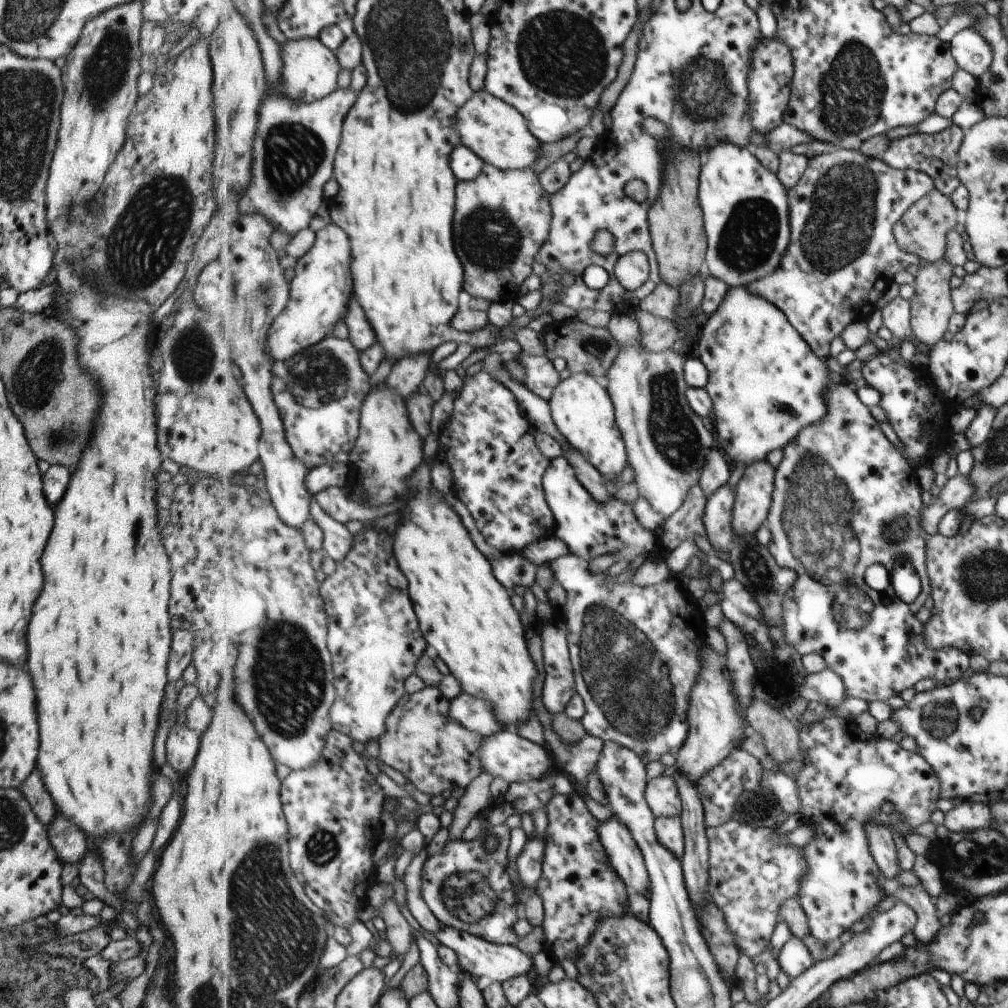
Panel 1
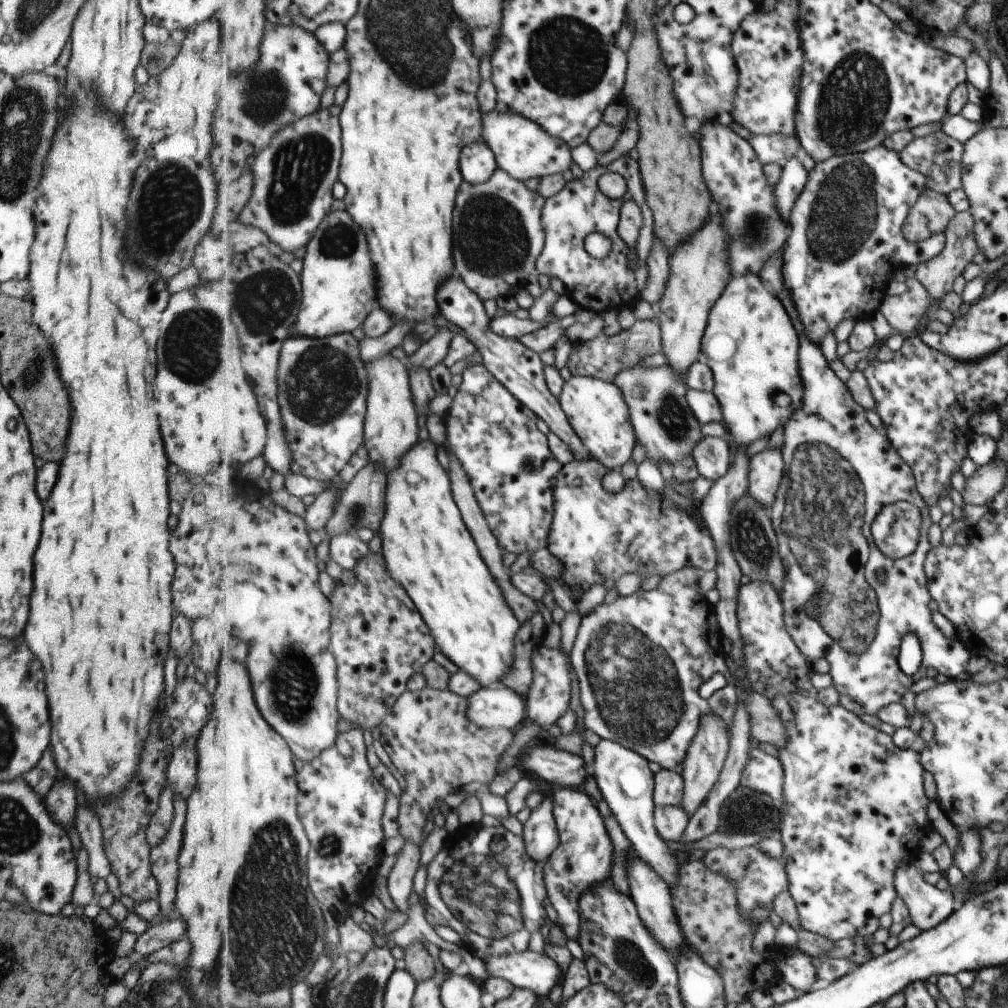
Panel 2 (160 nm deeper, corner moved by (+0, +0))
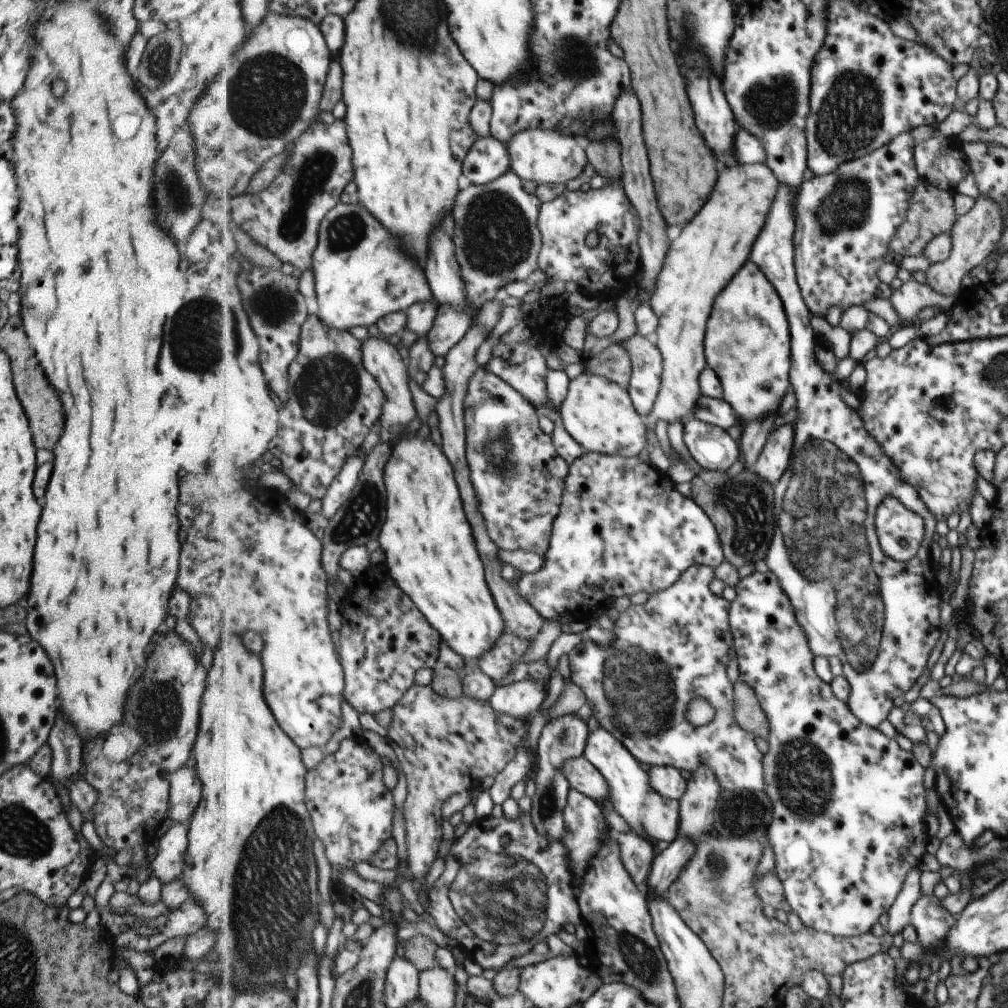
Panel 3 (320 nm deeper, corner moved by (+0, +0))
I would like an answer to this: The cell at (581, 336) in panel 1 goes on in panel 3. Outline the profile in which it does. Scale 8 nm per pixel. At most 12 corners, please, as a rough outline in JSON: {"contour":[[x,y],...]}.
{"contour":[[617,343],[584,360],[589,374],[624,388],[631,356]]}

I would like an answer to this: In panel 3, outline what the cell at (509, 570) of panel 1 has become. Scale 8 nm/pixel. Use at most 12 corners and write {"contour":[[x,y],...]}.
{"contour":[[638,455],[571,465],[545,564],[561,628],[726,560],[716,523]]}

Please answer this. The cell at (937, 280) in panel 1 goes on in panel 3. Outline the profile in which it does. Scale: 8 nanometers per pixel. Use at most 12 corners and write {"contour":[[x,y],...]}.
{"contour":[[979,195],[952,224],[950,251],[926,285],[957,296],[961,278],[997,248],[1001,207]]}

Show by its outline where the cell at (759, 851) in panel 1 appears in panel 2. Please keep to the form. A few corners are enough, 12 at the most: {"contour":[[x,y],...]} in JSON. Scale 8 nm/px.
{"contour":[[757,845],[717,847],[703,861],[736,884],[740,911],[768,918],[790,885],[785,858]]}

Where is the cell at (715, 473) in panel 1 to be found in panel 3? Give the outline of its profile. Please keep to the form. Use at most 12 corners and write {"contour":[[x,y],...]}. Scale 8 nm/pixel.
{"contour":[[689,418],[684,441],[703,469],[726,471],[742,448],[727,429]]}

